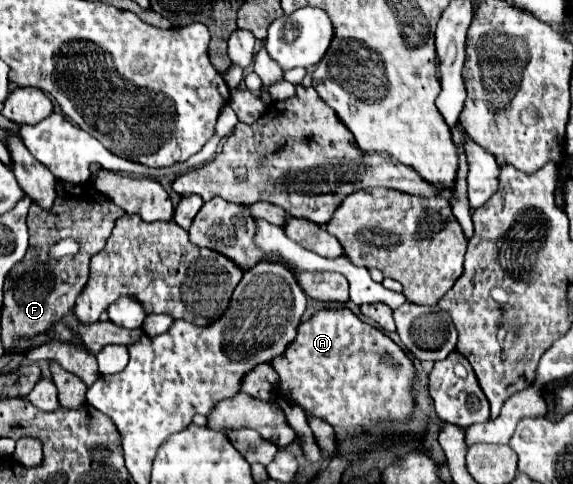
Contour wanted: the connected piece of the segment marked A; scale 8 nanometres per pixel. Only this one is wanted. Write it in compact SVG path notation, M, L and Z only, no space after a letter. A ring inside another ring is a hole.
M347 306L321 308L309 320L301 322L295 340L287 344L281 356L271 360L271 366L279 376L275 396L301 408L305 416L317 416L325 420L333 428L369 428L369 424L377 424L381 420L405 424L415 414L413 392L417 384L417 370L413 360L387 334L363 322Z

